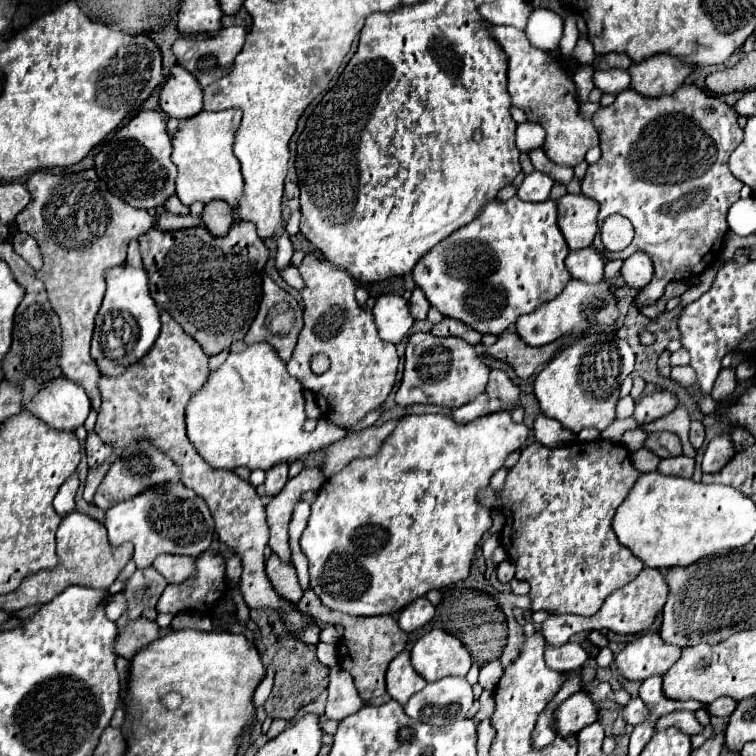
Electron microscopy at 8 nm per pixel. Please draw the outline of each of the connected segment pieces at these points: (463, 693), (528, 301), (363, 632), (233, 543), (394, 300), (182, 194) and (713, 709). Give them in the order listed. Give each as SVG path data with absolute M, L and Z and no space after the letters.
M443 677L415 693L405 705L405 713L429 725L447 725L467 719L473 699L473 687L465 677Z
M515 195L509 201L487 203L471 223L437 243L437 247L419 259L413 269L413 279L427 295L429 303L435 305L445 317L459 319L483 335L501 335L505 329L513 327L523 313L531 313L535 307L539 307L539 303L549 301L563 291L571 279L569 271L565 269L567 253L569 247L557 225L557 203L551 199L527 203Z
M305 589L303 599L299 601L299 611L311 615L313 619L319 619L323 623L329 625L343 625L345 633L343 639L339 643L339 661L343 665L345 671L349 671L353 675L355 687L359 691L359 695L369 701L373 697L381 697L385 695L385 671L389 667L389 663L407 647L407 633L399 627L399 623L391 617L391 615L379 615L379 617L353 617L353 615L345 615L345 613L335 613L327 607L323 607L323 603L319 601L319 597L311 591Z
M161 311L161 335L151 351L123 375L101 377L99 391L103 403L99 409L95 431L103 441L113 443L113 457L119 457L129 443L147 439L169 459L173 459L181 467L183 485L205 499L213 515L219 541L241 557L241 593L245 603L251 609L283 609L283 621L287 623L287 627L305 643L317 645L321 629L315 623L305 625L301 613L291 603L277 597L265 575L265 547L269 539L269 527L265 521L263 499L257 495L255 487L235 475L235 471L213 469L209 463L205 463L185 435L185 407L191 395L195 395L207 383L209 373L209 357L199 347L199 343L191 339L191 335L187 335L183 327L179 327L179 323L175 323L171 315L167 315L167 311Z
M381 295L371 313L375 317L383 341L395 345L409 335L415 323L415 319L409 313L409 303L401 295Z
M201 111L195 119L185 119L179 123L179 131L173 137L173 163L179 169L177 175L177 197L183 205L193 205L195 201L211 203L225 201L235 213L239 207L239 199L243 197L243 177L239 161L233 155L235 133L241 123L241 111L219 111L209 113Z
M719 697L715 703L709 703L709 715L719 715L719 717L729 717L737 707L737 701L731 697Z

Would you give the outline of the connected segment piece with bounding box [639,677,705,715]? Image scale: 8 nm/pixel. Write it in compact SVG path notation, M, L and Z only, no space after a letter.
M651 677L647 679L647 683L641 685L639 689L639 697L643 699L643 703L647 703L647 707L651 709L663 709L663 715L671 713L671 711L697 711L699 707L705 707L697 701L671 701L669 697L663 695L663 679L661 677Z

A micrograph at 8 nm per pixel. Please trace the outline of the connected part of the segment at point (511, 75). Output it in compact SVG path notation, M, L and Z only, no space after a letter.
M485 23L485 27L507 55L507 89L511 95L511 105L521 109L527 115L527 121L537 123L545 129L545 141L541 145L545 155L563 167L579 165L585 159L585 153L591 147L599 145L599 131L591 119L585 119L581 115L573 79L563 71L561 63L551 57L551 53L531 47L523 31L491 23Z

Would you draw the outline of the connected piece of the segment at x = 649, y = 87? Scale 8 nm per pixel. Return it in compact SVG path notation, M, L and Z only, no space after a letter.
M659 53L629 67L631 89L639 91L643 97L671 95L683 85L691 71L693 67L683 63L679 57Z

